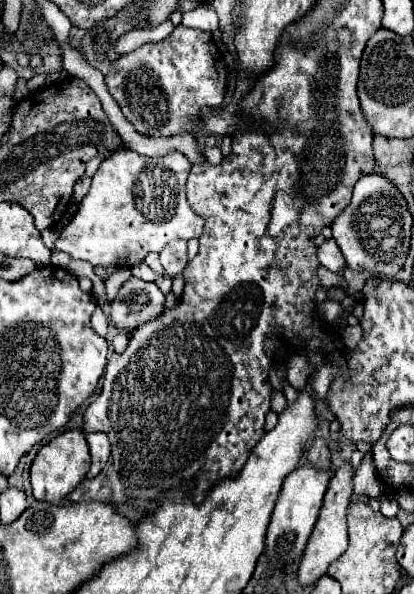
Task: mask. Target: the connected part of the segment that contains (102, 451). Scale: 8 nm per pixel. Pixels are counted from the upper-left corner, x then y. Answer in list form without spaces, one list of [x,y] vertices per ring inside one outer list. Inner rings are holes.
[[[87,433],[87,443],[89,443],[89,451],[91,451],[91,469],[89,469],[87,477],[91,479],[105,467],[107,459],[111,455],[111,443],[105,433]]]

